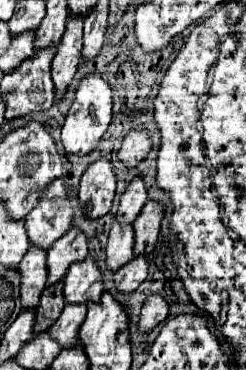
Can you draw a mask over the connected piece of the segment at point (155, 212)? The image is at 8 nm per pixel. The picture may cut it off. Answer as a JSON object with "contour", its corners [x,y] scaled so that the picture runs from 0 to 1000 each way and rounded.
{"contour":[[[606,541],[589,562],[573,568],[565,589],[541,600],[549,622],[549,692],[606,692],[630,670],[638,638],[646,638],[646,611],[663,595],[663,557]]]}

